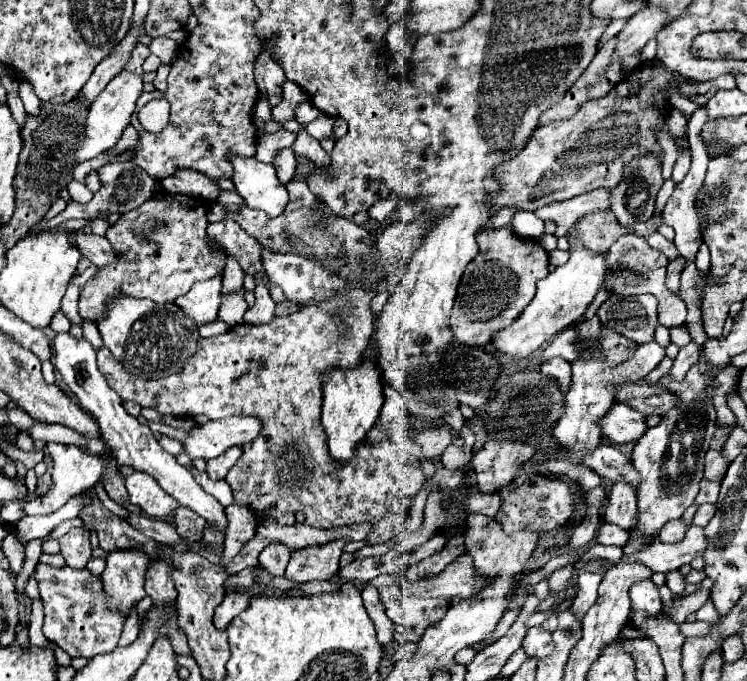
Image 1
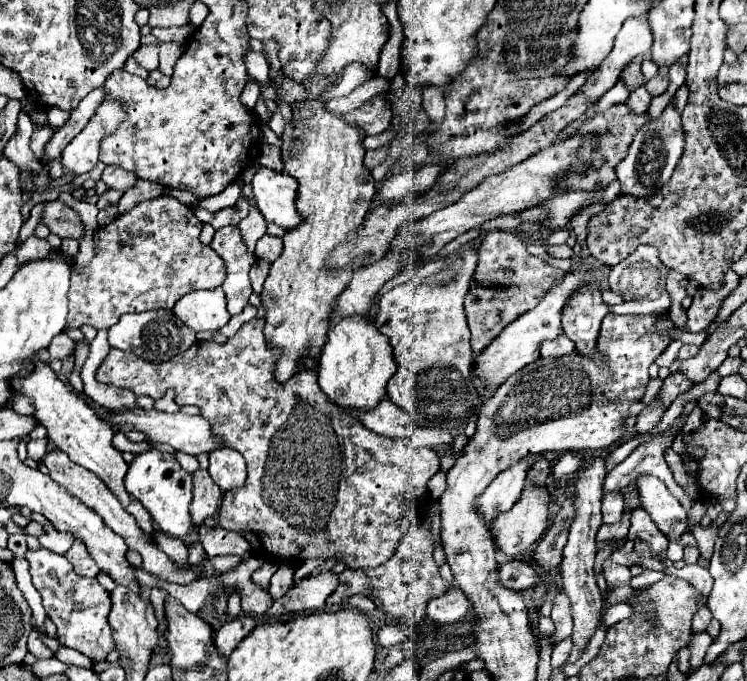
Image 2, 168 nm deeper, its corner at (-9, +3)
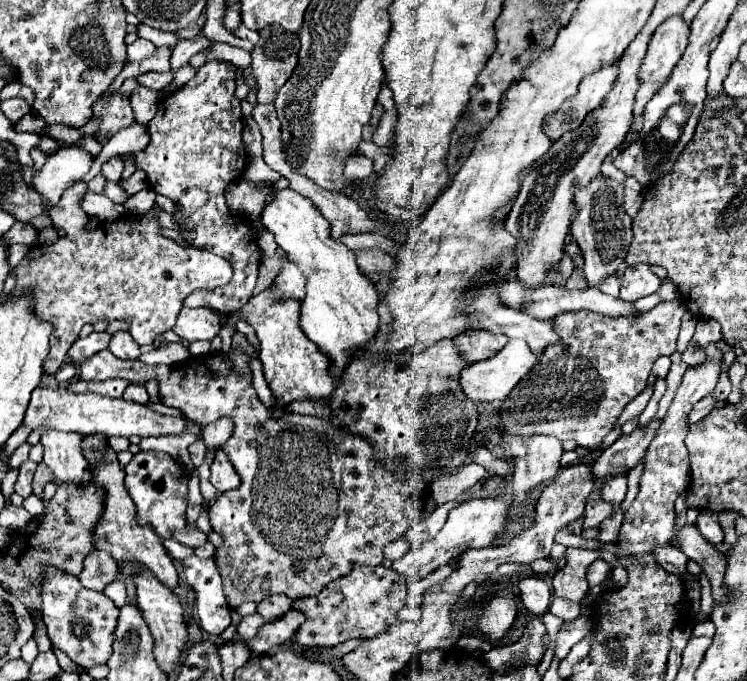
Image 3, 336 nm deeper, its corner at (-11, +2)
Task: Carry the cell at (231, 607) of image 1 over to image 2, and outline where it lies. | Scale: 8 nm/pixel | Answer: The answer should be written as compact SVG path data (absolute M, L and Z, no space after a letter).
M238 615L234 619L230 619L228 623L224 623L220 627L220 631L216 633L216 647L218 651L228 657L236 645L242 641L242 637L246 637L254 627L256 627L256 619L250 615Z

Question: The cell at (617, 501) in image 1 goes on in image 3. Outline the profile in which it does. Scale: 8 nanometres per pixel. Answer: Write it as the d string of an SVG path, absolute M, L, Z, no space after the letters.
M664 546L664 548L656 548L654 550L654 558L656 562L670 574L676 574L678 578L682 578L686 574L686 564L688 564L688 556L682 554L678 548L674 546Z

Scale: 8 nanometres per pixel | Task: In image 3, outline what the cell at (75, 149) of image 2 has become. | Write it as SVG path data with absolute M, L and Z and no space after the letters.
M60 148L36 170L30 186L40 194L44 208L52 208L66 188L82 180L92 162L94 156L84 148Z

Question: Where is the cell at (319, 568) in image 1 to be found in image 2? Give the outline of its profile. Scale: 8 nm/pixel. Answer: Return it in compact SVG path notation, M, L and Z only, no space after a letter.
M324 569L318 575L302 577L294 589L274 601L266 615L282 615L288 611L320 611L326 597L338 587L338 575L332 569Z

